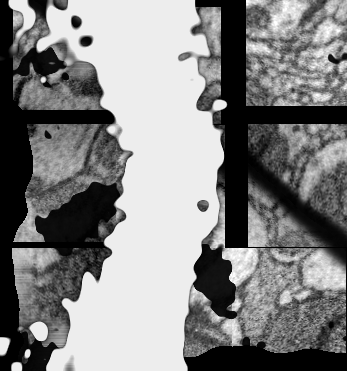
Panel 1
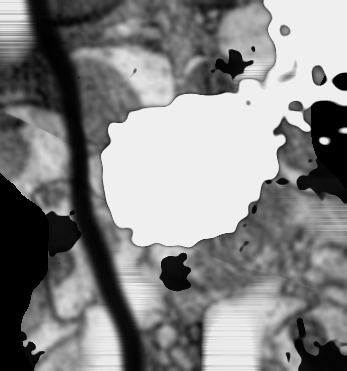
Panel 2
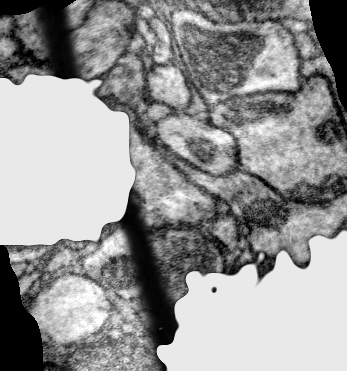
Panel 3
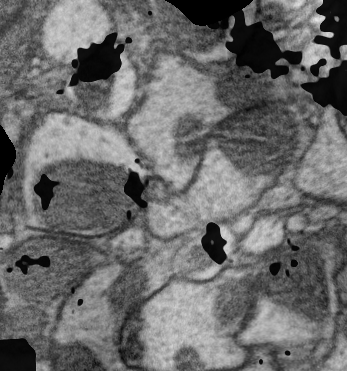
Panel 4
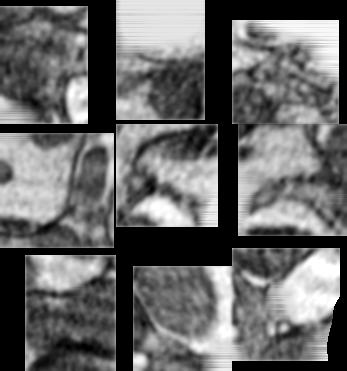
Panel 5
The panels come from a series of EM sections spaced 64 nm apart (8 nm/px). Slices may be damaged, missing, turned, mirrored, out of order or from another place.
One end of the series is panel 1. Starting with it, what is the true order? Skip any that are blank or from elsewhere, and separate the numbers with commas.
1, 5, 2, 4, 3

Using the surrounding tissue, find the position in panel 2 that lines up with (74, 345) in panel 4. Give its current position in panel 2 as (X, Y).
(25, 141)

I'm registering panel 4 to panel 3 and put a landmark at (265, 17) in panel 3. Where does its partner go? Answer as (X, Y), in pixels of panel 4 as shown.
(340, 321)

